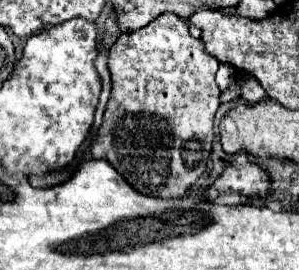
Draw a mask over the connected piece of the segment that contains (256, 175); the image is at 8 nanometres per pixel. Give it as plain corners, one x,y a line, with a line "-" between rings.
237,152
231,158
233,162
207,190
209,200
215,200
221,194
239,194
243,198
263,198
265,194
269,194
267,174
259,166
251,164
249,154

